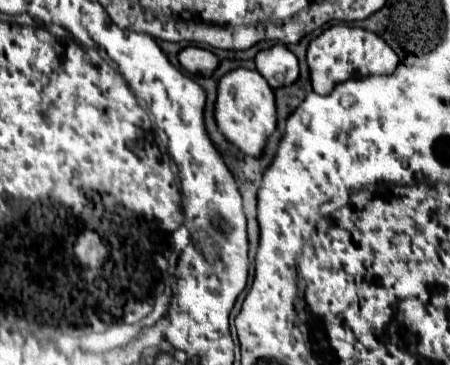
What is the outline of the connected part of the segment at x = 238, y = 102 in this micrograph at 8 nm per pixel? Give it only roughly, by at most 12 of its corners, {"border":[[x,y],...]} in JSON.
{"border":[[256,70],[218,82],[222,136],[258,158],[276,132],[276,96]]}

